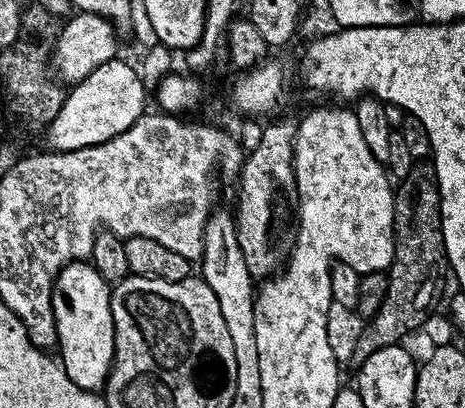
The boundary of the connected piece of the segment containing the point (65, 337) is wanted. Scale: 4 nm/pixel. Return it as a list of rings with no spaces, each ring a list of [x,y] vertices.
[[[89,262],[65,264],[54,280],[52,314],[58,335],[56,352],[68,378],[89,392],[98,392],[105,385],[114,361],[111,291],[111,285]]]

